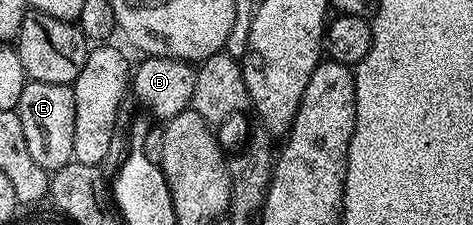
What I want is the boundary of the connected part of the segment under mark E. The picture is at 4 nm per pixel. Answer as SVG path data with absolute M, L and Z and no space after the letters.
M28 80L27 86L21 91L17 112L21 119L21 131L25 131L25 144L29 146L29 155L33 155L33 159L41 163L43 169L54 171L71 164L75 134L75 91L71 85Z

